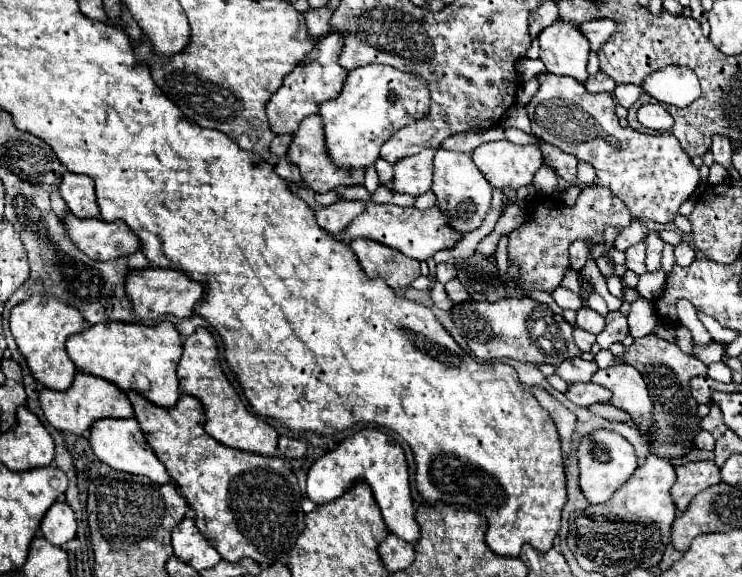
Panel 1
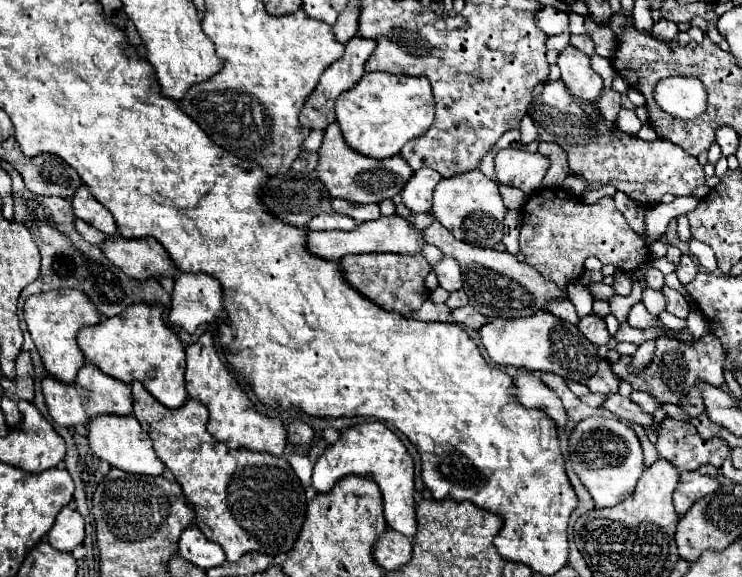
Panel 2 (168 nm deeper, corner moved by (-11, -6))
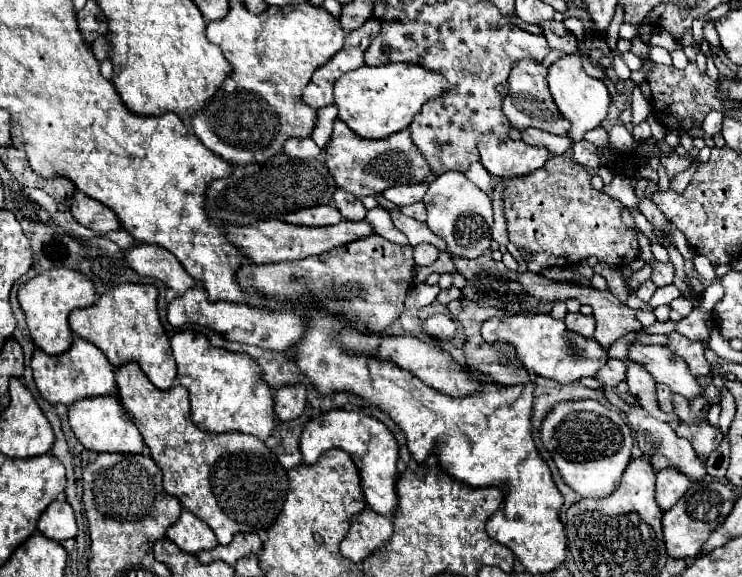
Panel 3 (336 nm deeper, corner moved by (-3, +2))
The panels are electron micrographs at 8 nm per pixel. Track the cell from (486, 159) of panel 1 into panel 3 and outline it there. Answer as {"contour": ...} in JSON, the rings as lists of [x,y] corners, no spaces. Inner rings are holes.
{"contour":[[[496,137],[480,139],[480,161],[492,177],[518,177],[540,169],[548,161],[548,149],[526,145],[524,141],[498,141]]]}

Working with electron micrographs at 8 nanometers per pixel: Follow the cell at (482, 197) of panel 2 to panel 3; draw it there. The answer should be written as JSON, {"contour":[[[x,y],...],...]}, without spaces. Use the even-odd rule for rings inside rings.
{"contour":[[[446,171],[438,175],[426,195],[424,205],[428,209],[428,227],[448,241],[448,249],[458,257],[478,257],[490,249],[492,241],[492,201],[490,197],[476,187],[464,173],[460,171]]]}

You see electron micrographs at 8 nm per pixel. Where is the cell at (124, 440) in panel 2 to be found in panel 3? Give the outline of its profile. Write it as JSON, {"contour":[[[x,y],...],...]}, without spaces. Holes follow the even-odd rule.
{"contour":[[[116,395],[108,397],[88,397],[68,409],[68,421],[74,431],[74,435],[80,439],[80,443],[96,453],[126,453],[126,455],[140,455],[144,453],[144,441],[142,435],[128,415],[128,411],[122,407]]]}

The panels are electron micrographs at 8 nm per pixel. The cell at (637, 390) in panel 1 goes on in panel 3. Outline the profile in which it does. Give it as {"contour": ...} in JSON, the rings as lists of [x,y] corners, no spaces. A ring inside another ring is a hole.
{"contour":[[[680,423],[678,429],[676,429],[676,435],[678,437],[684,437],[692,443],[694,451],[698,455],[702,455],[704,459],[710,457],[710,453],[720,445],[722,441],[722,433],[716,431],[710,423],[700,423],[700,425],[686,425],[686,423]]]}

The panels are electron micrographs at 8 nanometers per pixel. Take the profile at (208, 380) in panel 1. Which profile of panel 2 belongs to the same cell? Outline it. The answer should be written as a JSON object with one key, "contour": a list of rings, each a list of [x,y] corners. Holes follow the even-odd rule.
{"contour":[[[202,333],[202,337],[186,347],[186,391],[192,399],[198,399],[208,407],[208,433],[222,441],[230,449],[246,447],[250,451],[266,451],[280,457],[286,447],[286,427],[278,417],[262,415],[248,395],[238,385],[236,377],[220,361],[214,347],[212,335]]]}

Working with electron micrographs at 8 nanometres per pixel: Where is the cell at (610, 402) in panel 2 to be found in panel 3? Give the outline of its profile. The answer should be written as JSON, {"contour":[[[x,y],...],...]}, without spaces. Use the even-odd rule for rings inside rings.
{"contour":[[[638,403],[628,405],[628,411],[626,411],[624,415],[626,415],[628,423],[632,425],[632,429],[636,431],[636,435],[640,435],[640,437],[636,437],[638,447],[642,449],[644,457],[650,457],[650,461],[652,461],[652,465],[654,465],[656,471],[660,471],[660,469],[664,469],[664,467],[676,467],[676,469],[682,469],[682,473],[686,473],[688,477],[692,477],[692,481],[700,481],[700,479],[706,475],[704,463],[698,459],[698,455],[696,455],[696,451],[692,449],[692,445],[690,445],[686,439],[678,437],[668,423],[654,419],[654,417],[652,417],[642,405],[638,405]]]}

